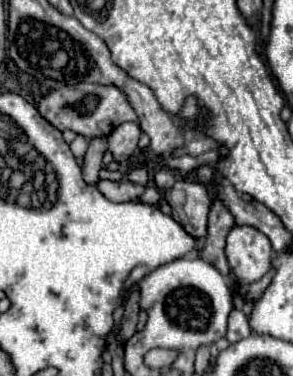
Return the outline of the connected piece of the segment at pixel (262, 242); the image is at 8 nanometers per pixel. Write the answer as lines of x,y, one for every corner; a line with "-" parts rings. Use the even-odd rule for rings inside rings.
234,226
226,242
228,264
240,284
258,282
270,270
274,250
262,232
250,226

